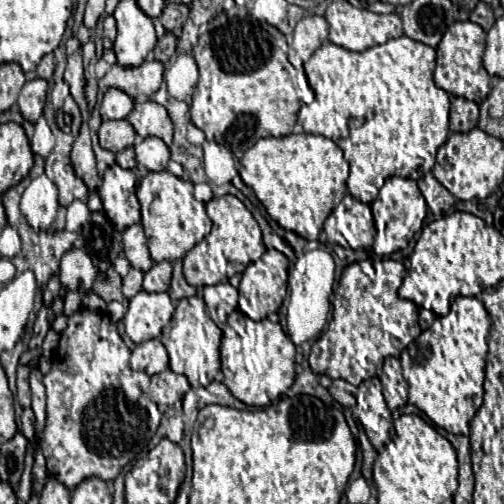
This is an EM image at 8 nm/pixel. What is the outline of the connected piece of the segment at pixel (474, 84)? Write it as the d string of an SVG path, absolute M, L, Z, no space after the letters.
M455 22L447 28L443 40L437 46L437 68L435 68L435 84L449 94L463 96L481 104L491 92L491 80L487 70L483 68L483 50L485 50L485 32L479 24L473 22Z

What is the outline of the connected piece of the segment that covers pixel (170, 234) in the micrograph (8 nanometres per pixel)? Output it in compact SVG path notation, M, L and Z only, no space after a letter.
M149 172L137 188L137 198L141 204L141 224L149 240L149 252L155 262L183 258L195 242L200 242L209 234L212 222L205 212L205 204L195 200L193 184L185 182L171 172Z

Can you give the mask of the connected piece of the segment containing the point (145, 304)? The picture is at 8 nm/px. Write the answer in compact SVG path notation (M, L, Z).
M141 290L129 302L129 310L123 318L127 336L139 344L151 338L159 338L161 330L169 324L175 306L169 300L167 292L149 294Z

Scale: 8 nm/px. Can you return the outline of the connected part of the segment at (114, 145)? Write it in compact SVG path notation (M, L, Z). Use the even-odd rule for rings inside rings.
M109 120L103 122L99 128L99 142L109 152L123 152L123 148L129 148L135 144L137 132L131 128L127 120Z

